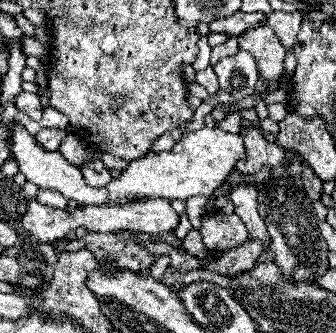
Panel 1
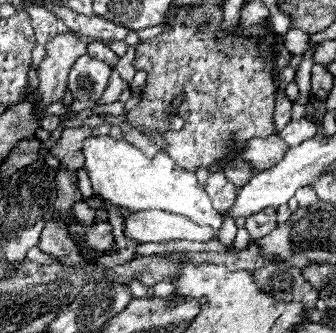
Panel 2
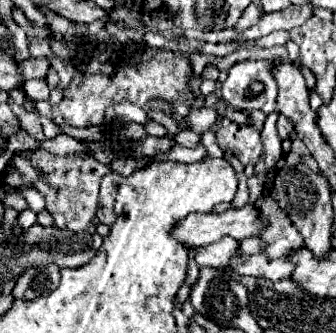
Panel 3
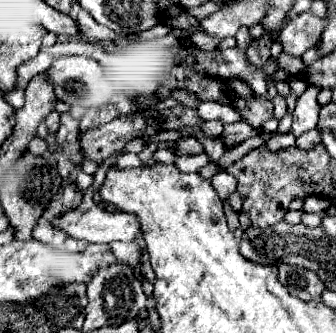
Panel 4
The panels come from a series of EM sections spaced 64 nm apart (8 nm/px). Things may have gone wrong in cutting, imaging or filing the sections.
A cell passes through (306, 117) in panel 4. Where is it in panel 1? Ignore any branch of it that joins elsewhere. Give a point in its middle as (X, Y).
(29, 103)

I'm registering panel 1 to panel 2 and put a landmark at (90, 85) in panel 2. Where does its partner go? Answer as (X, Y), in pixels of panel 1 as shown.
(235, 83)

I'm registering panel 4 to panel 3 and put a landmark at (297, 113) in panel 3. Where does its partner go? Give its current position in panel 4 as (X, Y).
(38, 113)

